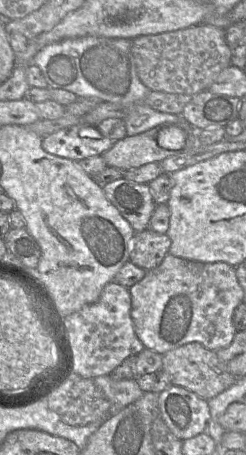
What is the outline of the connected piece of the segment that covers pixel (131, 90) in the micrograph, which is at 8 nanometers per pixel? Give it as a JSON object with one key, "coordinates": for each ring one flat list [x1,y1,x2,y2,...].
{"coordinates":[[97,36,68,38,44,47,35,55,32,63,35,63,41,69,51,89,64,89,75,93,78,97,96,97,102,102,113,102,126,107,127,115,124,118,124,122,127,136,141,134,162,125,182,123,181,115,159,112,144,103,150,89,142,83,137,75,135,61,131,53,132,41,133,39,128,38]]}

